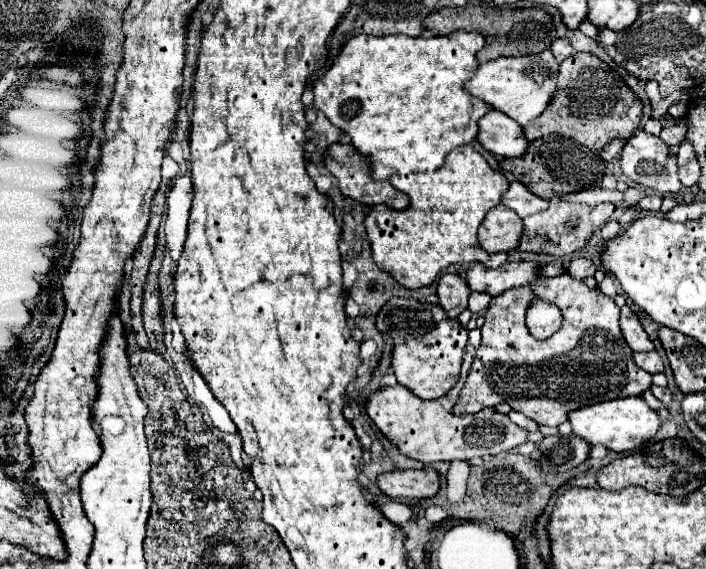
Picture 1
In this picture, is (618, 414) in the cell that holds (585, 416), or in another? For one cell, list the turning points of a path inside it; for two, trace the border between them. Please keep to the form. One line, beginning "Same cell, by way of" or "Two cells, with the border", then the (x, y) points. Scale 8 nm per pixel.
Same cell, by way of (617, 420)

